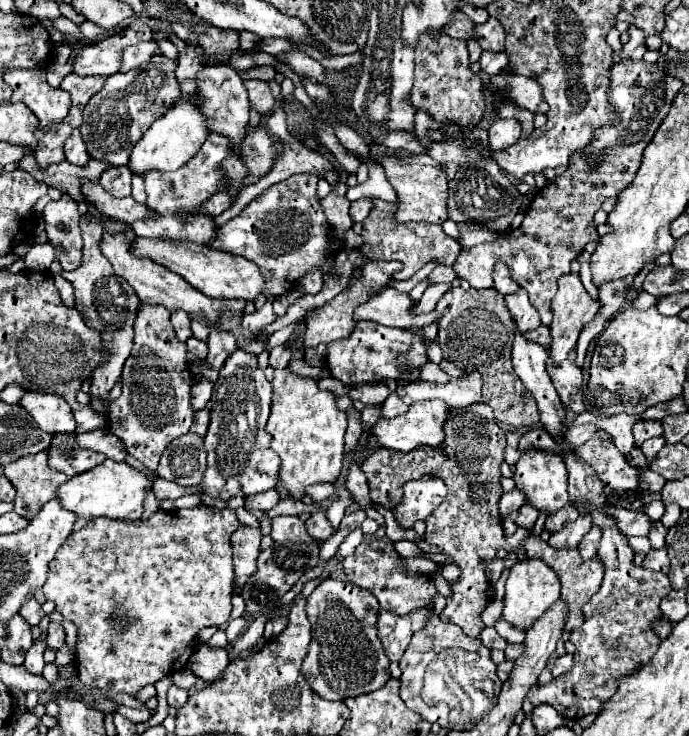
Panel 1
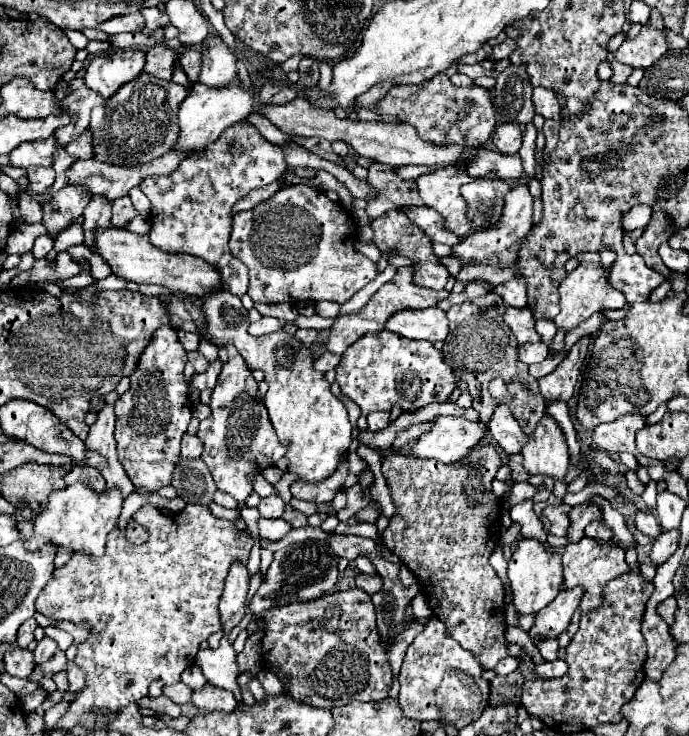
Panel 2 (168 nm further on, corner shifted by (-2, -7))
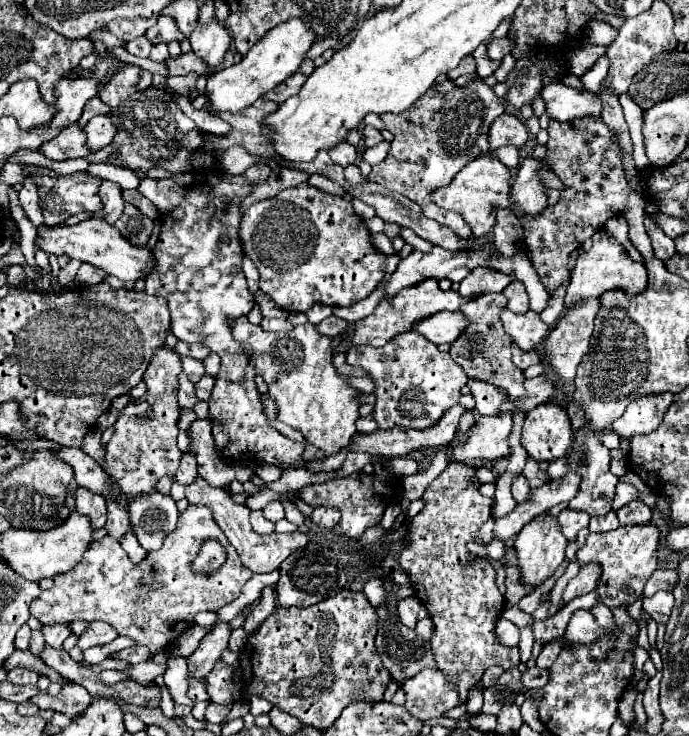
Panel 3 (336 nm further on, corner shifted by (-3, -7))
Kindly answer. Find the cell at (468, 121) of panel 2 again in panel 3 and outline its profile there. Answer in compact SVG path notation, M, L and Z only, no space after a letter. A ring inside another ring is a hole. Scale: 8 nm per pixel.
M472 81L466 87L455 89L454 93L441 94L445 98L443 107L430 107L430 99L426 93L424 97L420 97L420 101L416 101L416 105L412 105L412 109L398 115L398 125L396 125L396 115L392 113L380 115L380 119L384 121L384 127L390 133L394 133L394 141L390 143L392 147L388 157L382 163L372 167L372 173L368 179L416 201L424 209L426 217L450 227L458 237L468 239L470 227L464 223L464 219L454 211L440 209L428 197L428 193L432 189L448 185L452 177L468 161L488 151L490 125L496 117L504 113L504 107L502 107L502 101L496 97L496 93L482 81Z

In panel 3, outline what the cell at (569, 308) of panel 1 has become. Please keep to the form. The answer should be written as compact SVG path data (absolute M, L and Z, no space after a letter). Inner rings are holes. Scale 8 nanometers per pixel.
M604 237L602 241L596 241L590 251L582 251L576 259L574 269L570 271L570 285L566 289L564 297L564 307L572 307L584 297L602 297L606 291L620 289L626 293L626 297L634 297L636 293L642 293L646 289L648 275L644 263L636 263L630 257L622 255L620 243L616 243L612 237Z

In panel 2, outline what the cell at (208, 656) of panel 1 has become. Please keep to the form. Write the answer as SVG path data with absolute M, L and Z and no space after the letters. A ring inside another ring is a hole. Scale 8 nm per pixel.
M207 683L203 689L195 691L191 695L191 703L201 709L201 711L223 711L223 713L231 713L237 705L235 697L231 691L223 691L219 687L213 687L211 683Z

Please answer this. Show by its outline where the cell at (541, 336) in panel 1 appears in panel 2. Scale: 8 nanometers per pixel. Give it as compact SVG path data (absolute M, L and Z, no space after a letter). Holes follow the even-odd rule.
M527 343L527 345L521 345L519 347L519 359L525 363L525 365L531 365L531 363L541 363L545 357L549 355L549 349L545 343Z

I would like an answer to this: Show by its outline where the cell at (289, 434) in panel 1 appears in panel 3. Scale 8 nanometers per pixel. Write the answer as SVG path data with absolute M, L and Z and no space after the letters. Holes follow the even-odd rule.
M240 317L236 321L228 321L234 339L242 343L244 353L250 359L250 365L256 369L256 375L260 375L268 383L268 395L276 403L278 419L286 425L300 431L306 439L306 443L314 445L324 453L324 457L338 453L342 447L346 447L356 433L356 419L358 419L358 403L354 401L354 389L344 383L344 379L336 373L332 365L332 347L330 339L320 335L314 325L298 325L288 333L268 333L260 329L258 325L252 325L248 317Z

